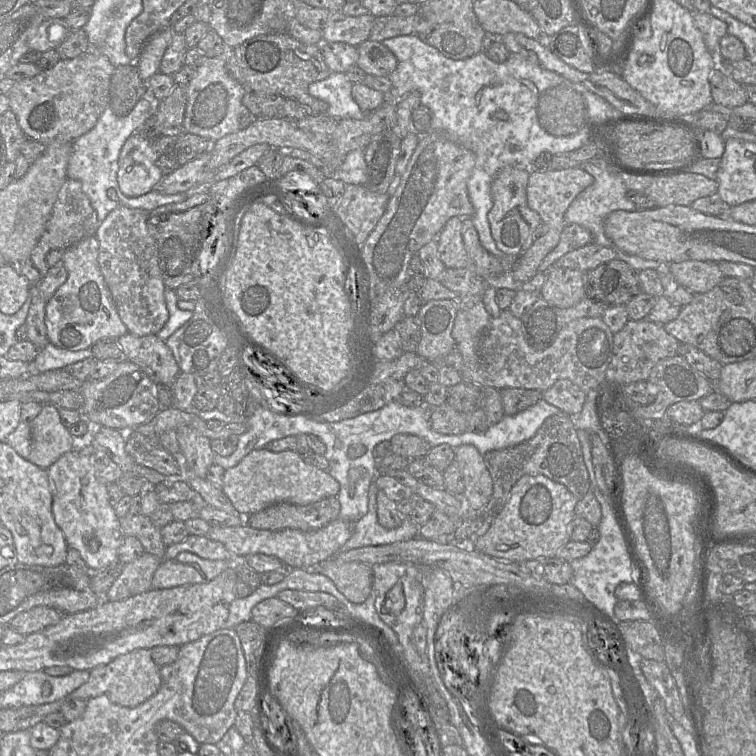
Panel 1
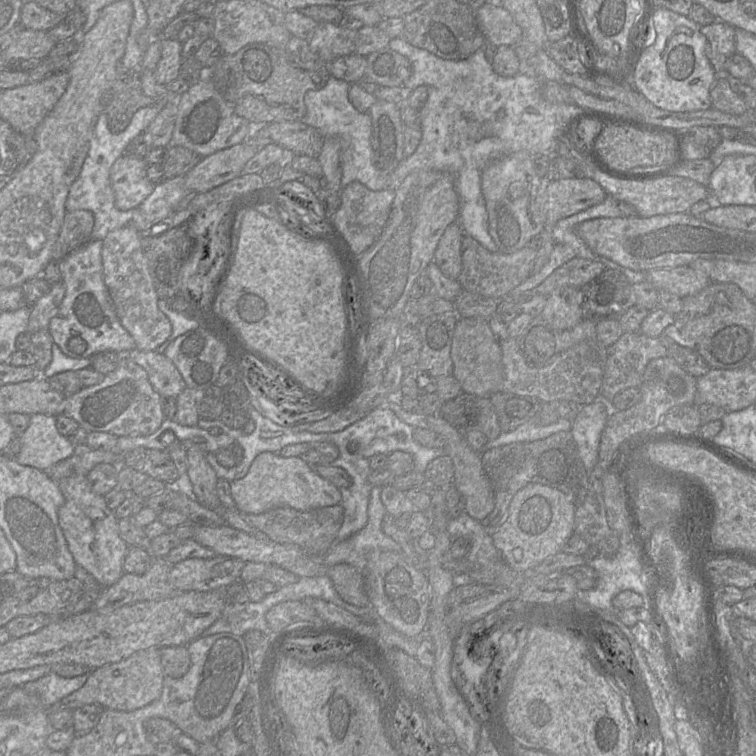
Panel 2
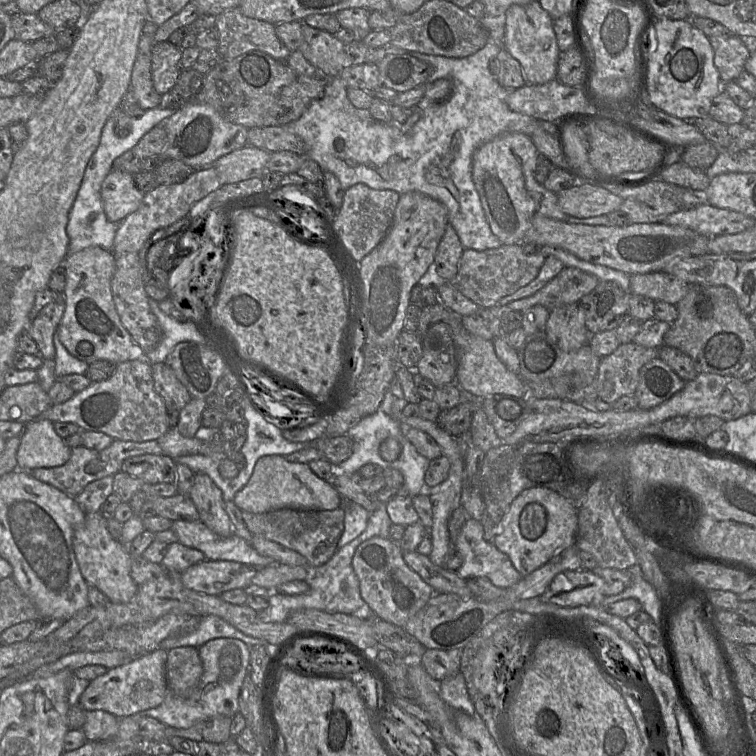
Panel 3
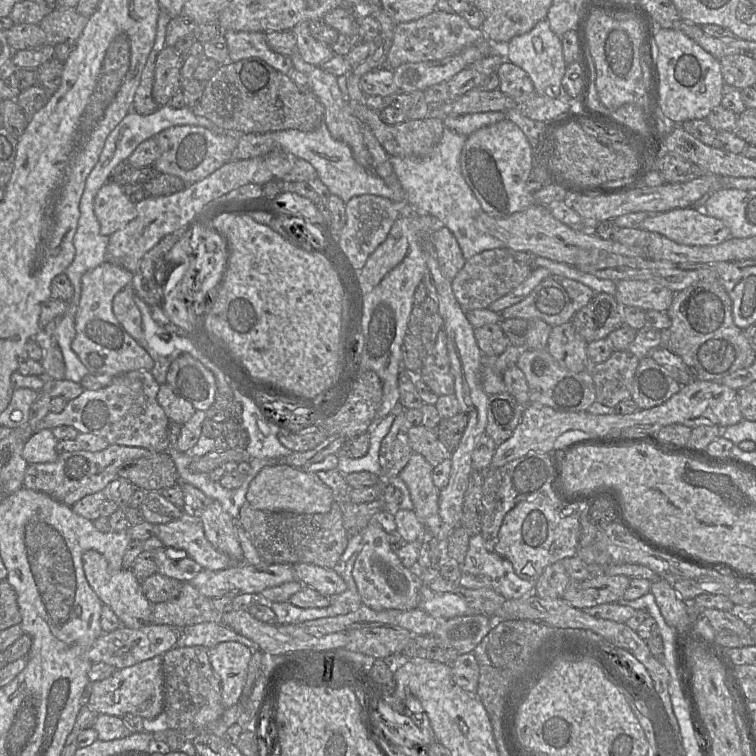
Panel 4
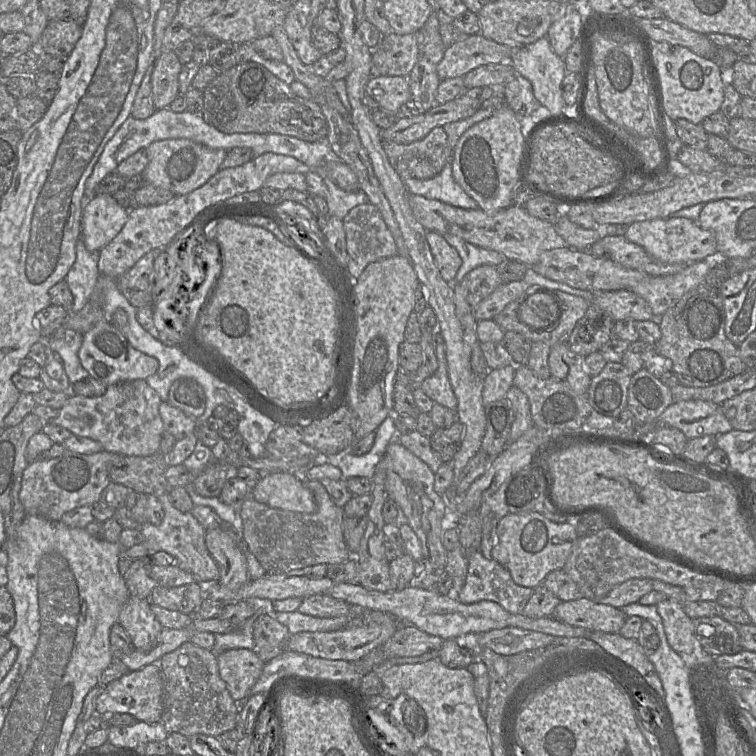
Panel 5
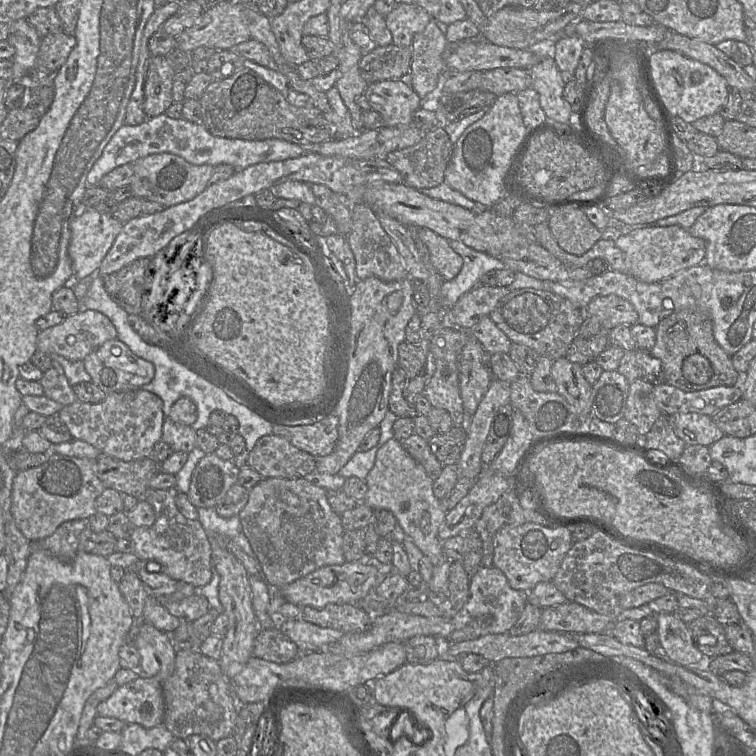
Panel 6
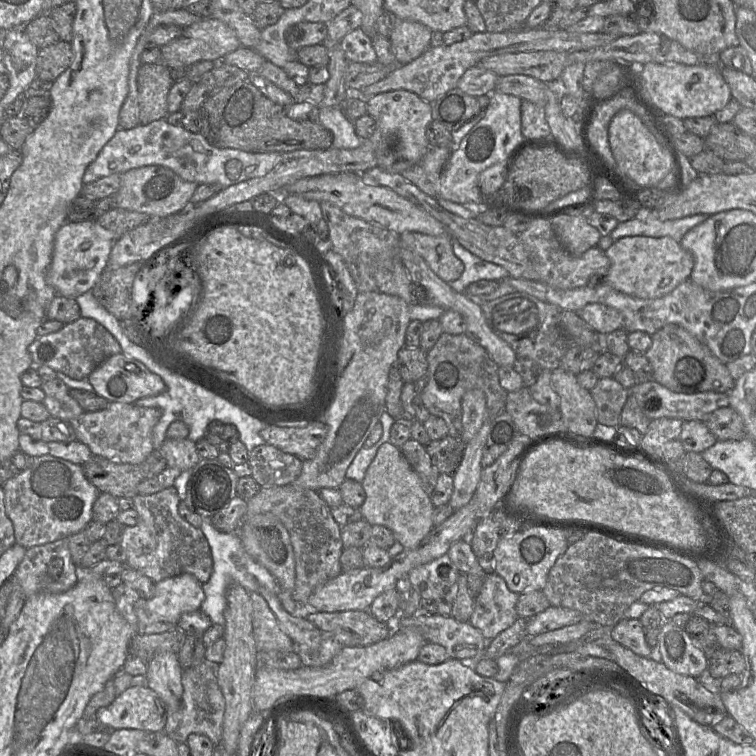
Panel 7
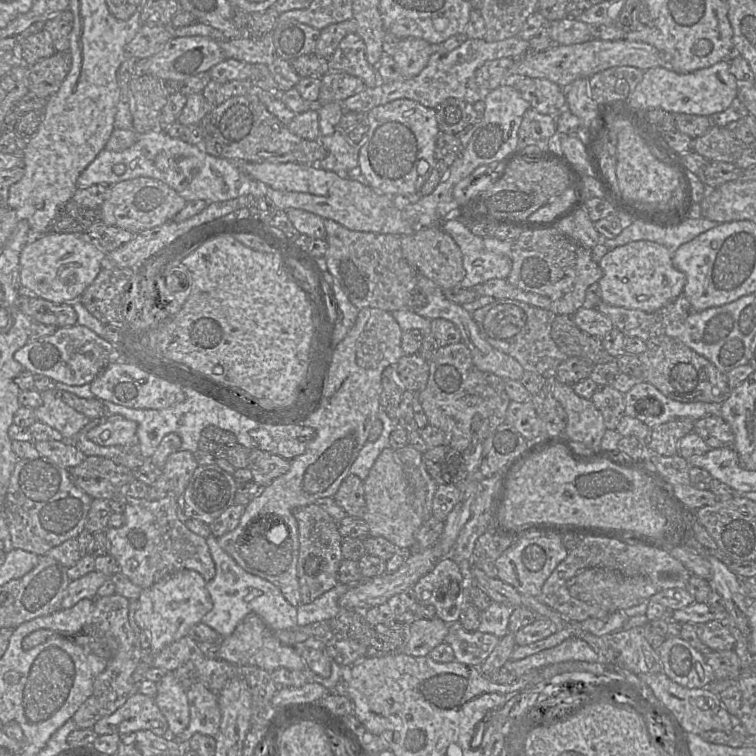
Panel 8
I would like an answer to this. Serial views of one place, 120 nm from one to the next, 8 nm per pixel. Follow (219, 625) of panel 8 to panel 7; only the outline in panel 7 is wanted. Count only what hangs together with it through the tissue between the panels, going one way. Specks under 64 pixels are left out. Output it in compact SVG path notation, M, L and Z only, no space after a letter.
M202 517L202 525L200 527L211 548L213 571L212 575L206 583L202 585L205 599L200 610L206 614L213 624L225 626L224 611L226 609L226 591L231 584L239 584L249 593L253 593L259 588L265 588L274 594L280 593L282 590L271 572L256 562L244 549L241 538L237 532L225 533L216 529L209 517Z

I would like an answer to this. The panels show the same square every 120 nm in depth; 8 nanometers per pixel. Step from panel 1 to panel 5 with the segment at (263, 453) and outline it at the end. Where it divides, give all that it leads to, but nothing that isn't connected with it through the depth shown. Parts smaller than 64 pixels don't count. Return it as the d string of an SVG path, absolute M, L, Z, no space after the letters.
M291 472L260 473L261 478L250 487L250 495L259 503L273 508L311 514L317 504L301 477Z

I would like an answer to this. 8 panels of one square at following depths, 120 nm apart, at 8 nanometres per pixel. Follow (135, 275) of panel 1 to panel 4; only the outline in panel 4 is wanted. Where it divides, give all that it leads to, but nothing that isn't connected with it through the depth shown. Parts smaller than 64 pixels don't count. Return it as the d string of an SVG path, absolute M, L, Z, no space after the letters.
M131 285L124 287L114 296L112 309L126 332L136 341L142 341L144 335L142 315L135 304L134 295Z

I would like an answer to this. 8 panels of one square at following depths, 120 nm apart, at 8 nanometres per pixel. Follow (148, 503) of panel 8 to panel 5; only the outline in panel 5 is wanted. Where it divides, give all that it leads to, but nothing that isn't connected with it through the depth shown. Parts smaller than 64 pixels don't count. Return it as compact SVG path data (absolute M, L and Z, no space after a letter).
M173 487L158 488L152 492L162 504L164 519L160 525L141 524L140 531L144 537L143 544L151 557L156 552L166 552L176 560L176 565L193 575L196 582L217 582L220 578L219 568L208 551L205 542L206 529L198 522L191 512L181 512L170 501Z

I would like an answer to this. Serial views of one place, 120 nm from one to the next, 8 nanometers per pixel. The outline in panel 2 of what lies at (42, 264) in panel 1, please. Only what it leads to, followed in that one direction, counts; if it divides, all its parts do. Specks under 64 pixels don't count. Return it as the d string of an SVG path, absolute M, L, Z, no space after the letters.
M67 211L52 252L52 258L64 259L69 253L92 240L94 224L95 218L91 211Z

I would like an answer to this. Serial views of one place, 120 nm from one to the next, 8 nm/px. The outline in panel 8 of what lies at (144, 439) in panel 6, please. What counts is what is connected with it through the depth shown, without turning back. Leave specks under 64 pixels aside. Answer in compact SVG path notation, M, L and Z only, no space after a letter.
M117 414L106 417L105 421L92 428L87 436L102 447L139 445L137 423Z

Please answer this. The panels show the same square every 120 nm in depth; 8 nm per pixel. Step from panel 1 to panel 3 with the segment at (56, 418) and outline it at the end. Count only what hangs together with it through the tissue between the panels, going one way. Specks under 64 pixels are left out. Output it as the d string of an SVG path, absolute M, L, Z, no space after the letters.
M34 419L25 424L16 454L19 469L31 471L62 466L70 455L71 448L56 433L53 422Z

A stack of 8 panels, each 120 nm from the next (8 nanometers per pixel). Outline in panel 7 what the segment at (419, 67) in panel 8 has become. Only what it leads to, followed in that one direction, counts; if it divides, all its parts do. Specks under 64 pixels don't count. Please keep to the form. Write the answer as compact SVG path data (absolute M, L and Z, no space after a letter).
M398 20L389 36L397 65L405 65L421 56L431 45L431 33L419 22Z

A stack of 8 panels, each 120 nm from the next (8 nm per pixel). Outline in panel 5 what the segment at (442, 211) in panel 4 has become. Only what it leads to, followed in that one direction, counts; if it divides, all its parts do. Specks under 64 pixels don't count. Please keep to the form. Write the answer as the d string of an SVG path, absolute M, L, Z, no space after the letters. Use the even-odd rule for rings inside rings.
M451 161L433 178L424 180L408 178L404 180L404 184L410 194L440 200L463 209L479 208L476 201L455 181ZM443 234L442 236L457 250L462 259L462 265L456 274L454 282L460 282L467 273L478 266L485 264L497 266L506 259L501 252L475 246L458 236L451 234Z

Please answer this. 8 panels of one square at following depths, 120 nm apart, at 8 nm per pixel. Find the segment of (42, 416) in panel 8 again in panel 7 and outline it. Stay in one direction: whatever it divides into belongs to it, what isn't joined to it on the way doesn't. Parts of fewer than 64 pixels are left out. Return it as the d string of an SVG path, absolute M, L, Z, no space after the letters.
M58 377L43 382L41 389L45 394L43 404L51 417L71 421L85 412L69 395L68 386Z

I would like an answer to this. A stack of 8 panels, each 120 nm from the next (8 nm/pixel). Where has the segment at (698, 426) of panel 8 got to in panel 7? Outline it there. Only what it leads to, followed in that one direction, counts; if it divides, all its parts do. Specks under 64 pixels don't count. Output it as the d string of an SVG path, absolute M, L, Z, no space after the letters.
M730 406L707 414L701 421L718 441L743 440L747 437L742 417Z

